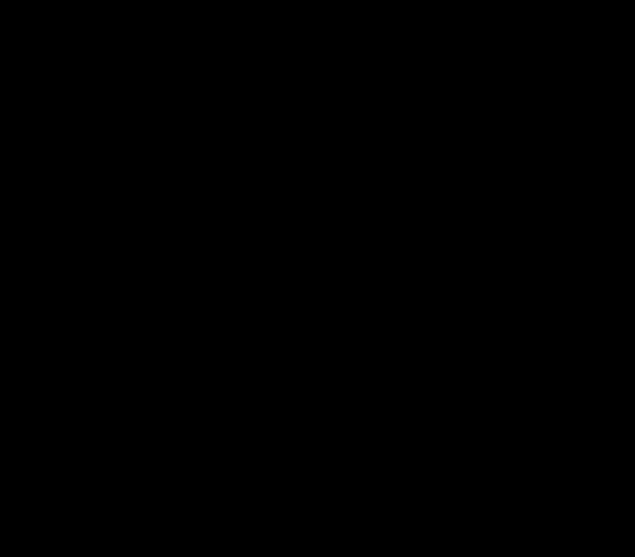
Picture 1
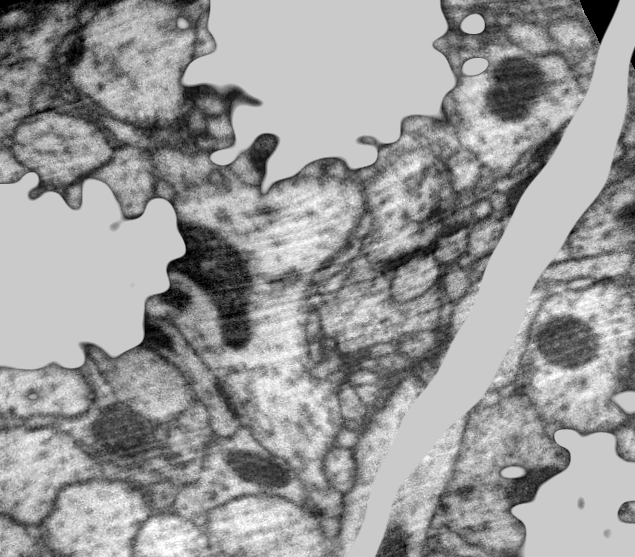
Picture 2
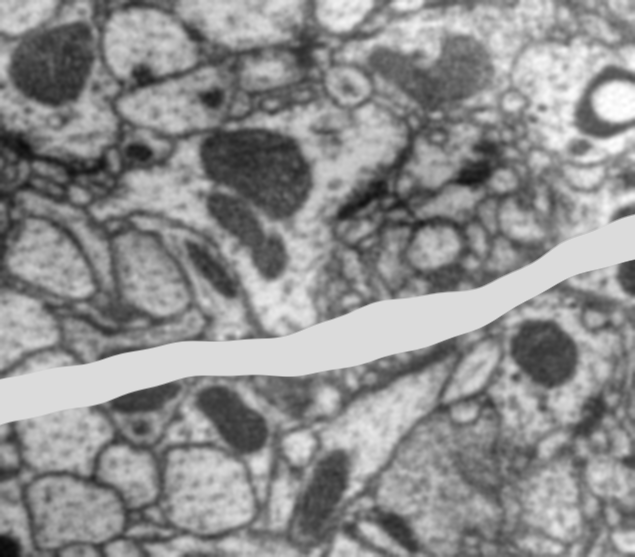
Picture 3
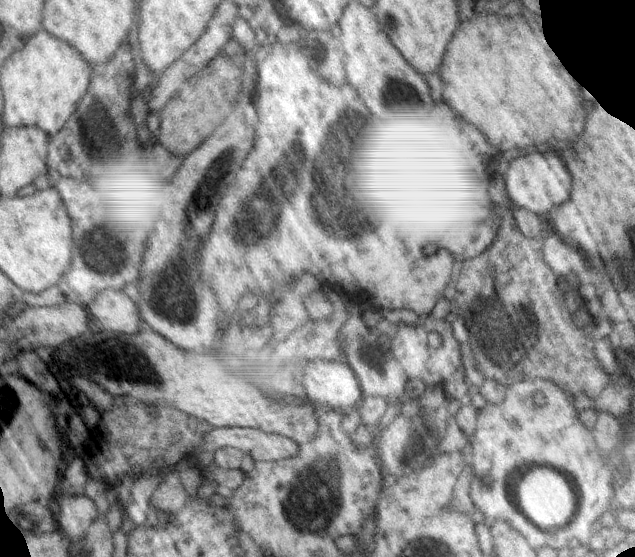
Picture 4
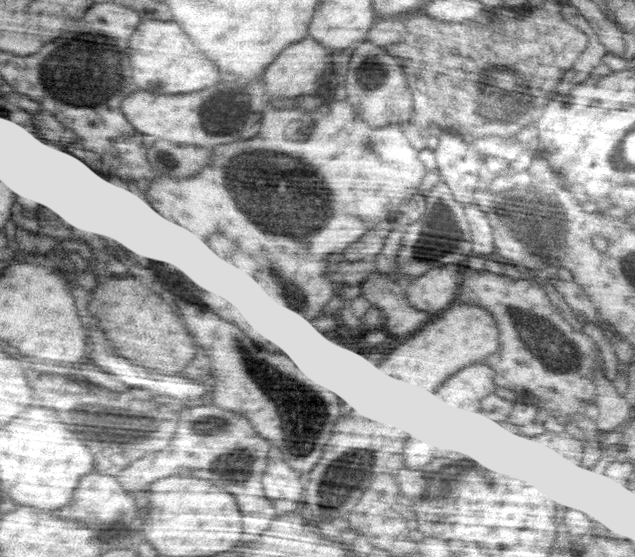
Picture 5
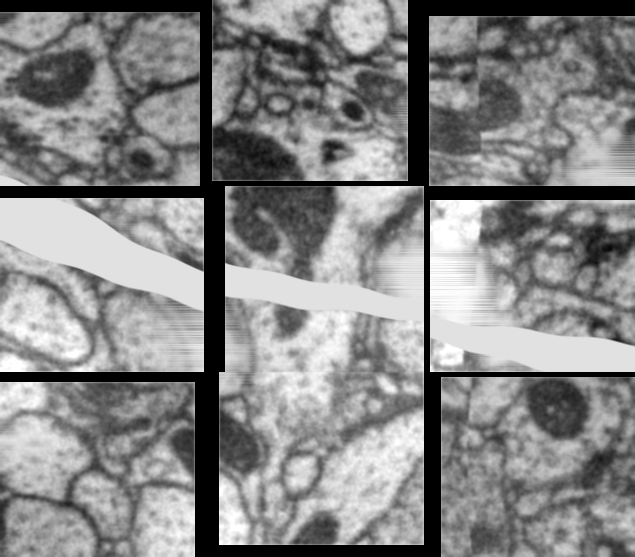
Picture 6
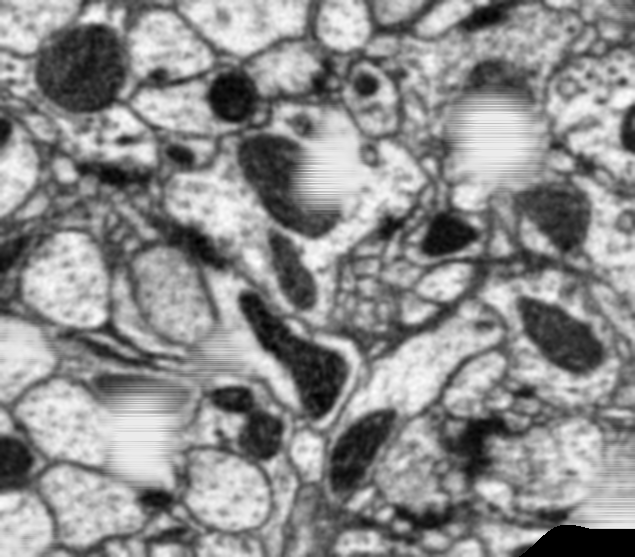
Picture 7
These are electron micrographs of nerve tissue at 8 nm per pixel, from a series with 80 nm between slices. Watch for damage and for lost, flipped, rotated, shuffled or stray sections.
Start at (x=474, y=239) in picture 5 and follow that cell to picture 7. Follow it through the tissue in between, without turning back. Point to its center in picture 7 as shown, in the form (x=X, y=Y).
(x=501, y=247)

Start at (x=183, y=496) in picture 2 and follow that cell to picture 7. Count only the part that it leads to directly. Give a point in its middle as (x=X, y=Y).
(x=238, y=416)

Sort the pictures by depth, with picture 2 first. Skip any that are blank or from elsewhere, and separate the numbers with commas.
2, 6, 3, 4, 7, 5

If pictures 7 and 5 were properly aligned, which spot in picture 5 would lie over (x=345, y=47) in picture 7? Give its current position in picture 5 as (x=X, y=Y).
(x=350, y=40)

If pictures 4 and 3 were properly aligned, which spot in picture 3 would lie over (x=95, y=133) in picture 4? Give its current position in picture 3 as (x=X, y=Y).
(x=132, y=399)

